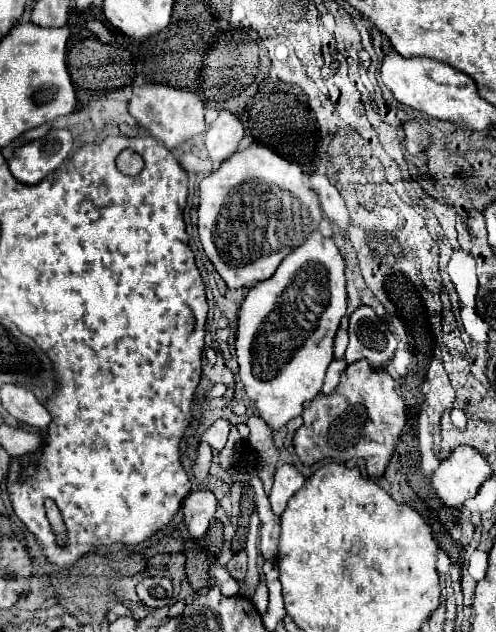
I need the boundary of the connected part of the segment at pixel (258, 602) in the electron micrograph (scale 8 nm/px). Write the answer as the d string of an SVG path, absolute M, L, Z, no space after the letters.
M261 581L259 583L259 587L257 587L257 591L255 591L255 595L251 597L251 601L253 601L253 605L257 607L257 611L261 613L261 615L265 615L267 613L267 587L265 587L265 583Z

